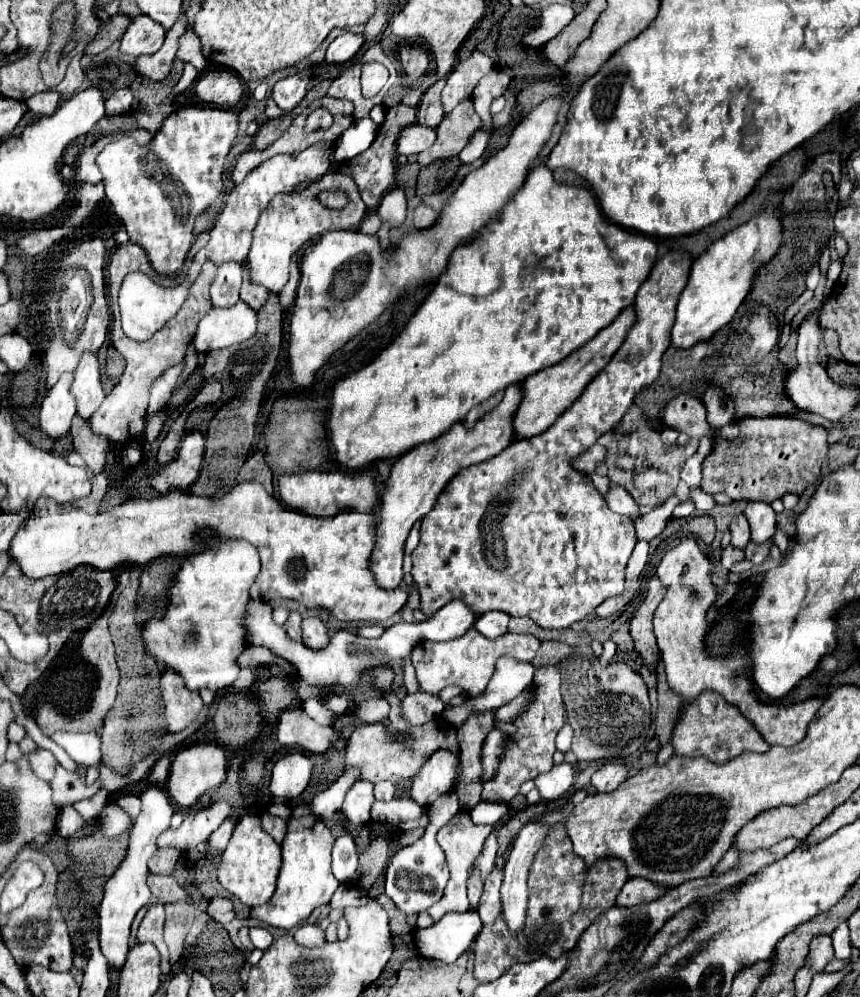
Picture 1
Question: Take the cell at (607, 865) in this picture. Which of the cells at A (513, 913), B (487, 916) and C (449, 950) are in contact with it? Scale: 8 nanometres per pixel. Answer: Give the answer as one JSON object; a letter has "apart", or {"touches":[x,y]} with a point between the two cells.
{"A":{"touches":[526,889]},"B":{"touches":[493,922]},"C":{"touches":[476,938]}}

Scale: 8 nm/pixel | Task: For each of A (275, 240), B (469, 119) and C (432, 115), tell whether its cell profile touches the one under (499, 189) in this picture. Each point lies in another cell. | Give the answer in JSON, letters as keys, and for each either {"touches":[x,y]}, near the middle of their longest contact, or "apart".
{"A":{"touches":[328,232]},"B":"apart","C":"apart"}

